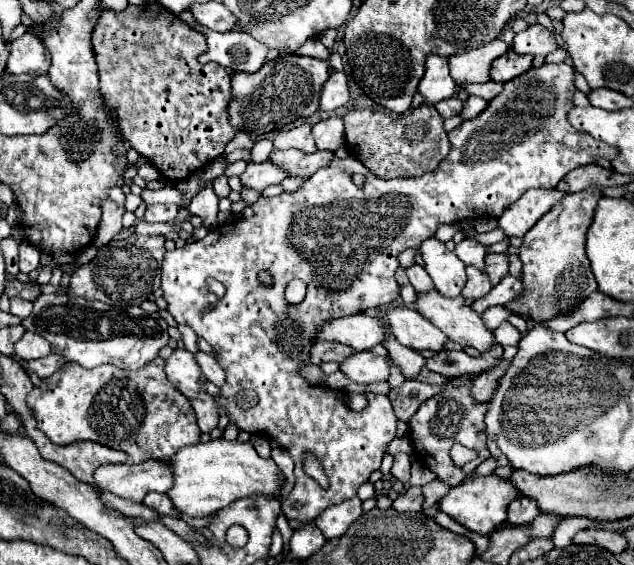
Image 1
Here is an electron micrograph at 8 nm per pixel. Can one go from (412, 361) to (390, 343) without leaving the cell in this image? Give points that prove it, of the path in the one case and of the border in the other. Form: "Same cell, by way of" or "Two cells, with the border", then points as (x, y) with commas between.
Same cell, by way of (402, 355)

